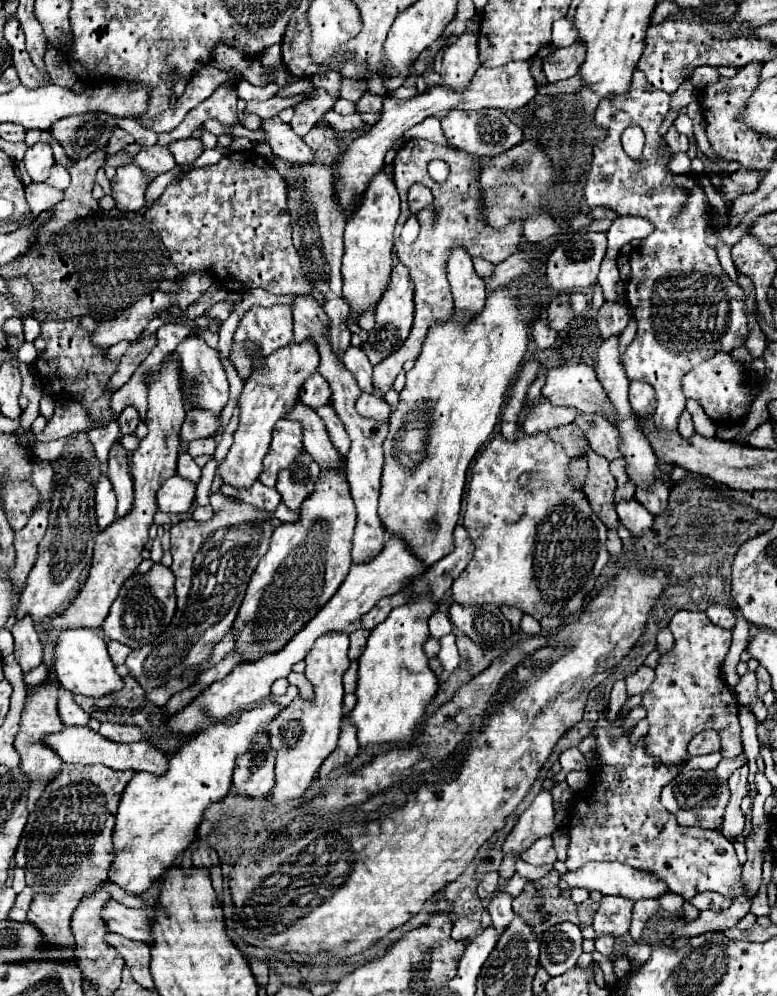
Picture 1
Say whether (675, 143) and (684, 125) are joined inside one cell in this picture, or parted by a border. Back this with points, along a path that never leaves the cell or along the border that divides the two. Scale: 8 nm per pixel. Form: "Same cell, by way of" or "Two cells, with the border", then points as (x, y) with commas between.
Two cells, with the border (673, 124), (675, 125), (676, 130), (680, 132), (680, 134), (686, 135), (691, 141)

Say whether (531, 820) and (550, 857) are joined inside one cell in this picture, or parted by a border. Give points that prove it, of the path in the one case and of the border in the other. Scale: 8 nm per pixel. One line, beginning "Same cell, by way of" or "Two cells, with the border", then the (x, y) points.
Two cells, with the border (519, 854), (522, 853), (524, 850), (530, 848), (530, 846), (536, 840), (539, 840), (544, 836), (552, 835)

